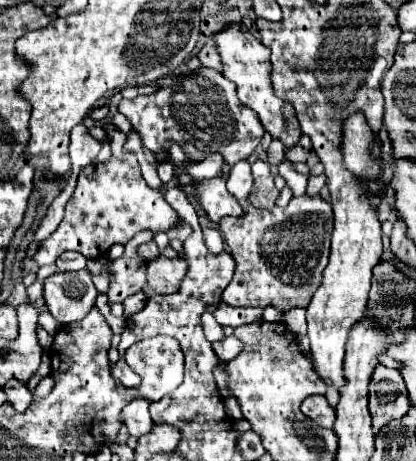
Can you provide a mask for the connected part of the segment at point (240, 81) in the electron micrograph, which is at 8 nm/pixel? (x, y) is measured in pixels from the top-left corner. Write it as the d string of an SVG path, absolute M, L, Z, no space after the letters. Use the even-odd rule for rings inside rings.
M230 24L222 28L220 32L212 36L212 40L218 46L218 54L222 60L222 74L224 78L232 80L238 86L240 102L244 102L244 106L252 108L258 114L266 132L282 140L286 146L294 146L302 132L300 132L298 120L294 118L294 112L290 110L290 118L286 118L286 110L284 110L286 102L274 96L274 90L270 84L270 66L268 66L270 50L260 40L256 40L248 30L244 30L242 24Z

